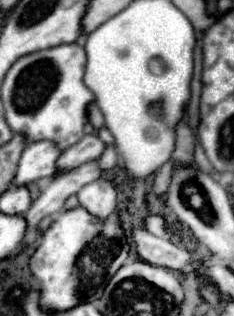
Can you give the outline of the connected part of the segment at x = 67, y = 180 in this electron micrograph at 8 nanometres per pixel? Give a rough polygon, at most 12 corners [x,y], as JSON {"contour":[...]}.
{"contour":[[96,162],[54,178],[24,214],[28,234],[100,178]]}

